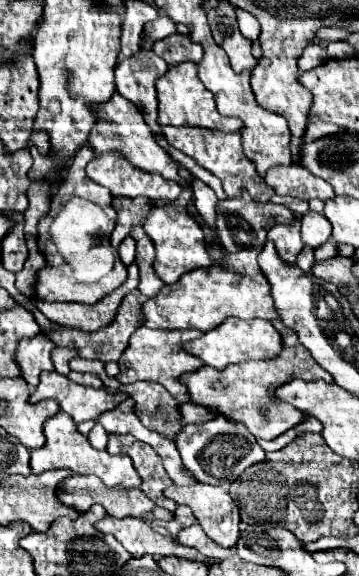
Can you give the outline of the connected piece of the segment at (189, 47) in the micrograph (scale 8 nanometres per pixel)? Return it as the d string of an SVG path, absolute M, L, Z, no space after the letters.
M172 34L172 36L166 36L158 42L154 42L152 50L156 56L164 58L164 62L168 66L176 66L182 62L198 64L202 60L202 46L192 42L184 34Z

